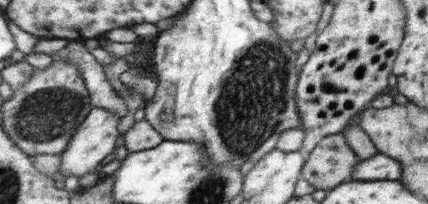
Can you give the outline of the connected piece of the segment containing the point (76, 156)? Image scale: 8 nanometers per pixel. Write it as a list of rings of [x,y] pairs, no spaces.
[[[92,107],[92,111],[88,113],[83,123],[76,128],[75,135],[72,139],[68,140],[68,147],[60,153],[60,168],[58,171],[62,175],[74,175],[82,181],[82,175],[89,173],[114,149],[116,143],[116,121],[120,117],[110,113],[108,109],[102,107]]]

